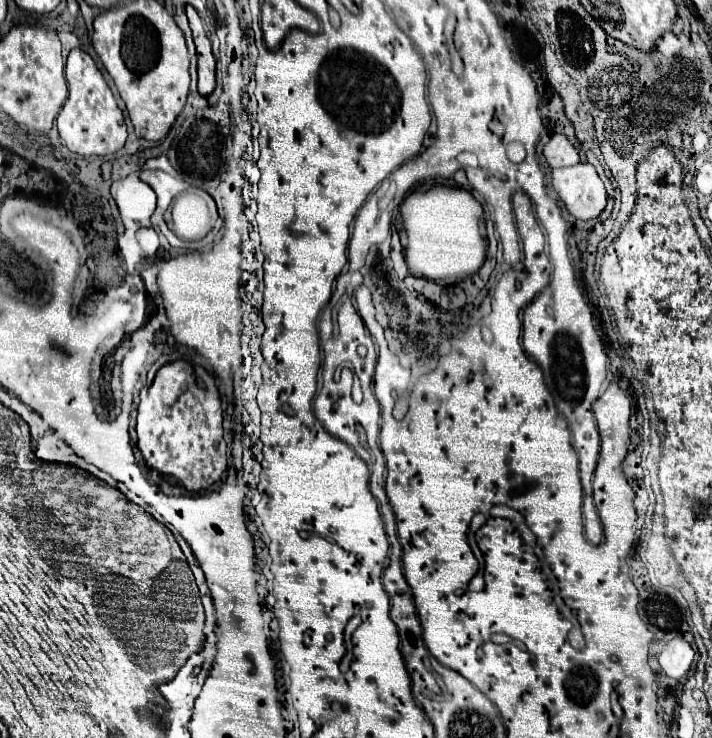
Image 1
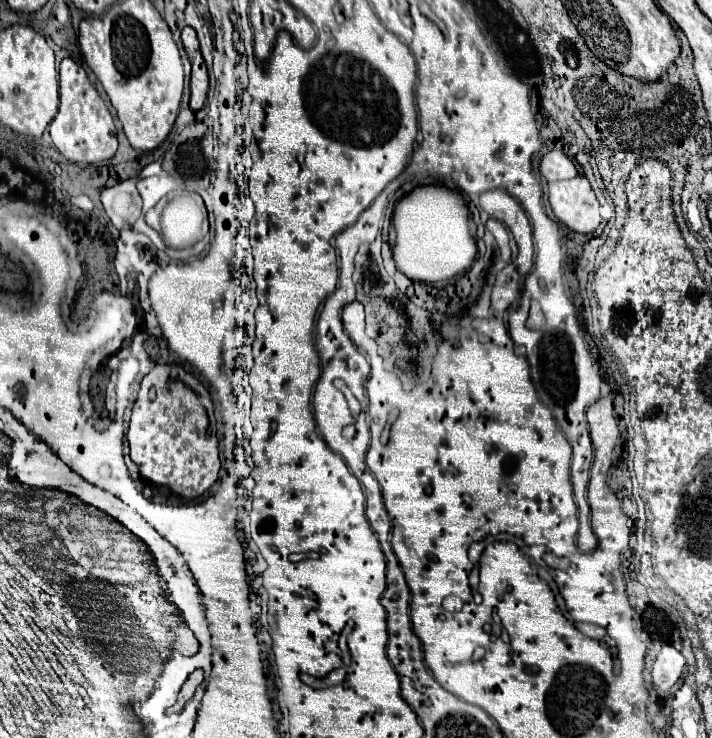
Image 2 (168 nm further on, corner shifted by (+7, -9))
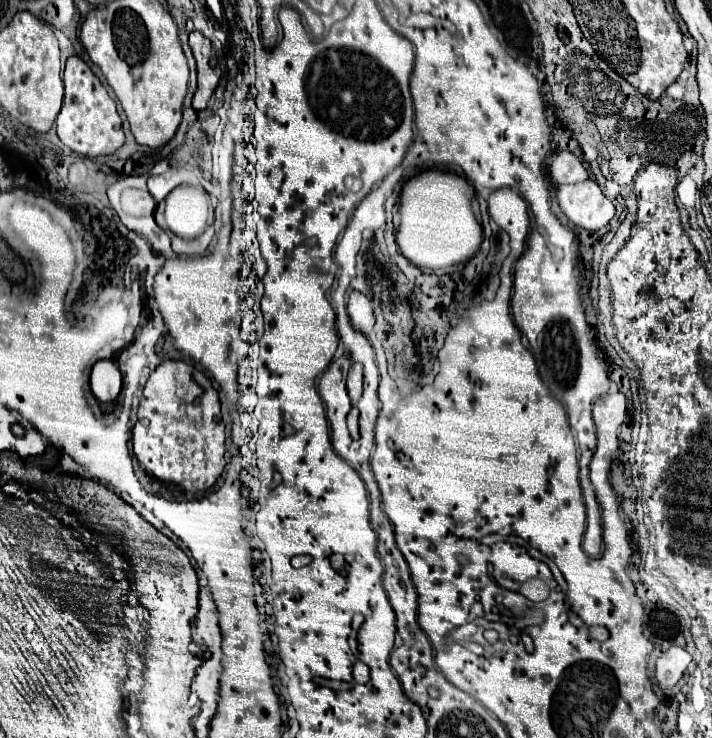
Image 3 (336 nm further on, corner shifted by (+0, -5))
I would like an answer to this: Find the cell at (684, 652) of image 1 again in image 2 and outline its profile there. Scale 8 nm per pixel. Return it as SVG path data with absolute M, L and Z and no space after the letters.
M670 644L662 646L654 666L652 666L652 682L660 690L670 690L682 676L686 666L684 656Z

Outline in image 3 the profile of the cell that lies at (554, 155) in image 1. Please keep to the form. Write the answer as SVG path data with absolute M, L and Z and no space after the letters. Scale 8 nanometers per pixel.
M559 152L551 162L551 178L557 184L575 184L589 178L581 160L571 152Z

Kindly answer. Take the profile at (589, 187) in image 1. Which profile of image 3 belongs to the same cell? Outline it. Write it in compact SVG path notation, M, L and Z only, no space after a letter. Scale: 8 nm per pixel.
M595 180L559 186L557 200L567 220L585 230L599 230L615 216L613 202L601 192Z

